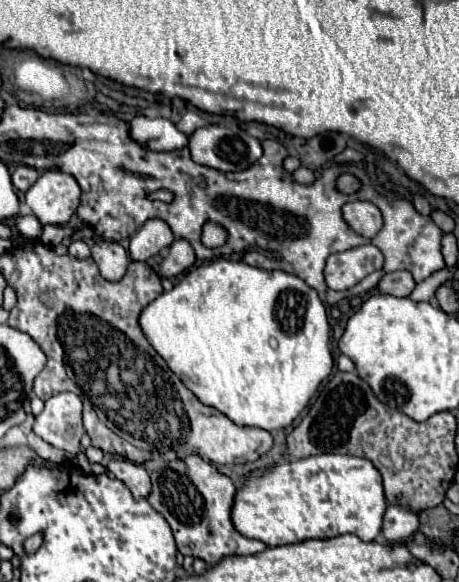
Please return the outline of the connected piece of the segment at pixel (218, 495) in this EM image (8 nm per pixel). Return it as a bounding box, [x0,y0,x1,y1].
[149,455,265,565]

